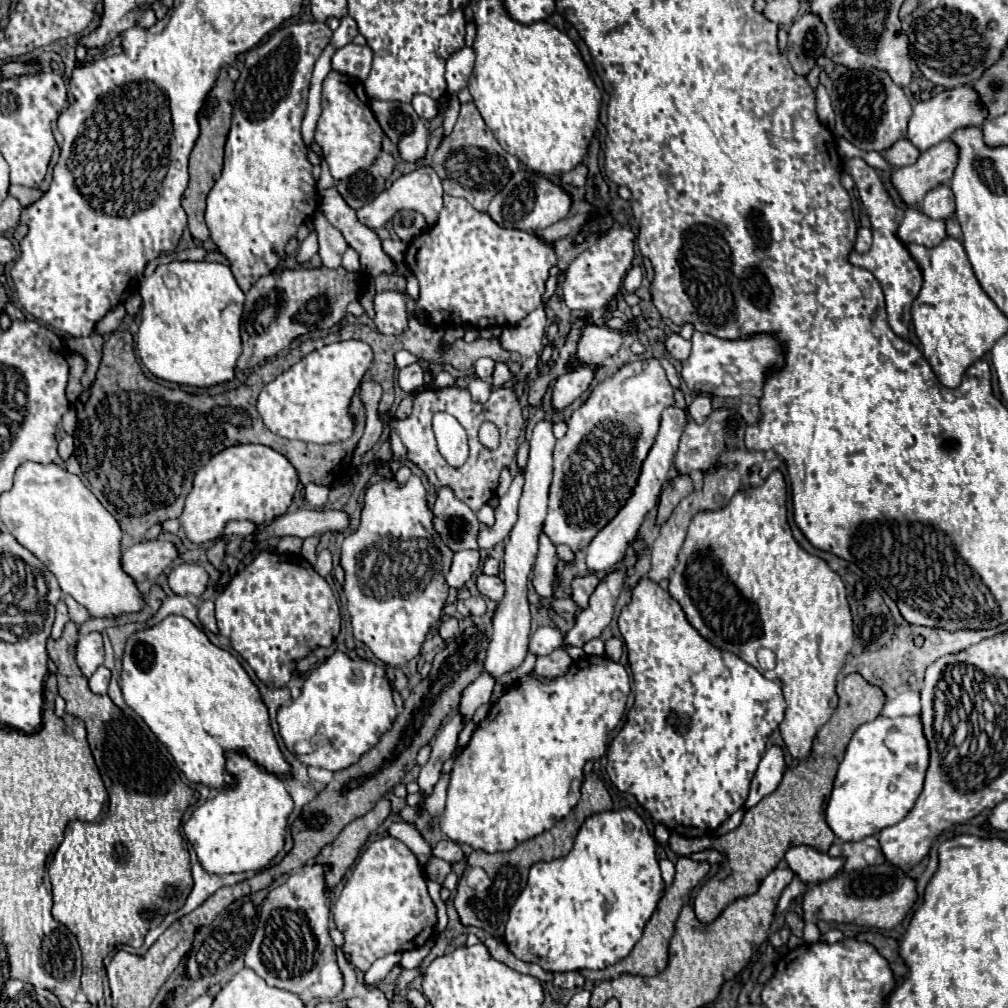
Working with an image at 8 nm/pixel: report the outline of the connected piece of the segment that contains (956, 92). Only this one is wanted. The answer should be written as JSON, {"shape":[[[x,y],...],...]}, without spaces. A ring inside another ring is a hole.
{"shape":[[[957,86],[951,90],[943,90],[935,98],[913,106],[913,116],[909,120],[907,138],[919,150],[927,150],[929,146],[935,146],[943,140],[943,132],[945,132],[945,138],[949,138],[961,126],[981,126],[987,120],[987,116],[989,112],[981,102],[979,92],[973,86]]]}

